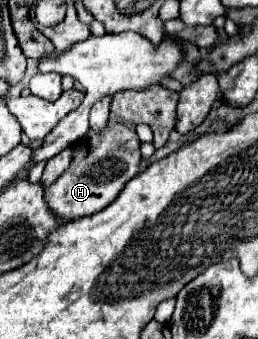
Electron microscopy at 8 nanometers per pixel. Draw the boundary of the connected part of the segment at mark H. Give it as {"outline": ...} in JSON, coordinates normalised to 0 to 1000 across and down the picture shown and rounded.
{"outline":[[[426,354],[388,389],[341,383],[318,407],[279,425],[279,478],[264,501],[171,560],[186,614],[240,649],[349,637],[388,625],[403,608],[442,596],[465,560],[535,513],[543,496],[543,407],[512,372]]]}

